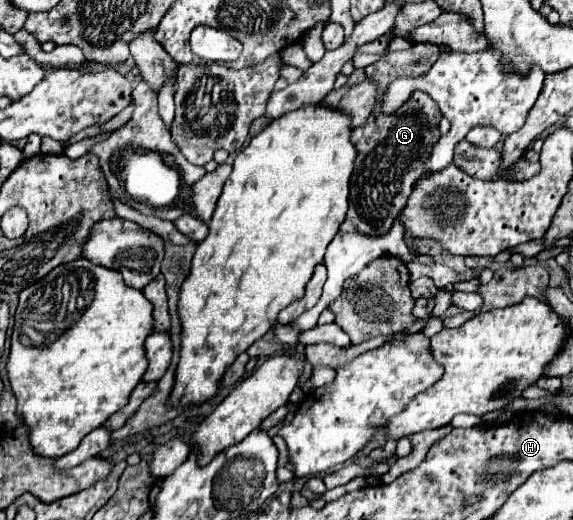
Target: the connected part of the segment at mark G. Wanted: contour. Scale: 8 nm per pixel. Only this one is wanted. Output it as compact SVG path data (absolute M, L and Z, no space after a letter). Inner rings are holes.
M417 91L395 115L383 115L379 107L375 107L365 125L353 129L351 141L357 149L357 157L349 181L349 211L341 231L361 231L369 235L389 231L441 135L439 121L441 111L437 103L427 93Z

